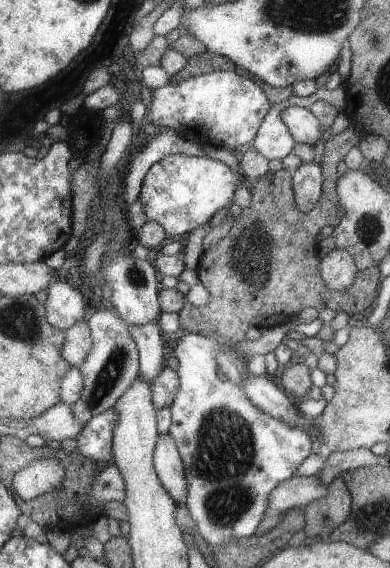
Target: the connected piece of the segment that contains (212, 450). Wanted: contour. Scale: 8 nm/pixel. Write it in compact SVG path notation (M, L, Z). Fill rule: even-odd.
M185 332L178 339L172 354L179 359L179 390L170 406L171 426L168 432L177 445L185 471L185 507L195 521L199 536L215 549L223 547L225 543L239 543L254 535L264 515L270 511L271 491L279 483L296 475L297 467L311 455L312 448L311 435L307 435L303 429L291 427L281 419L275 419L262 411L239 385L220 379L215 361L218 348L223 348L221 343L198 333Z

